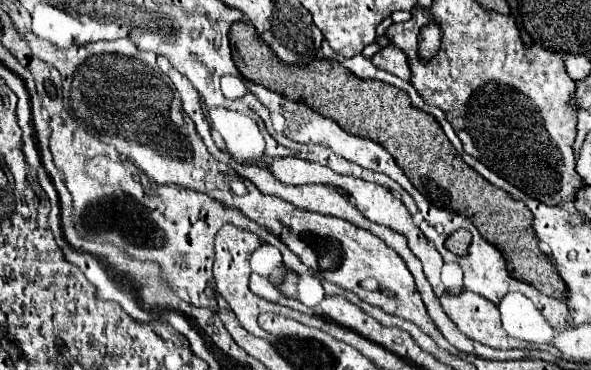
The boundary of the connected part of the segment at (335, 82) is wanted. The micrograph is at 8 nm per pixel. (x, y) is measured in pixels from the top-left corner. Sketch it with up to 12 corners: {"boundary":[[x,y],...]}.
{"boundary":[[232,25],[248,81],[380,143],[432,205],[460,211],[512,277],[566,283],[530,209],[466,165],[406,91],[336,61],[274,57]]}

